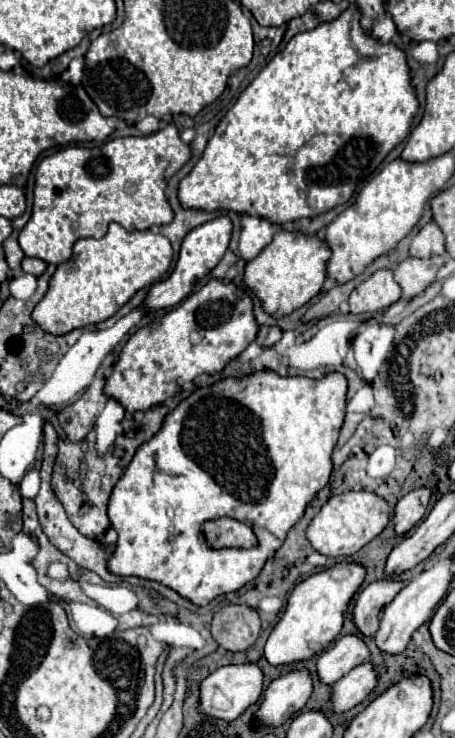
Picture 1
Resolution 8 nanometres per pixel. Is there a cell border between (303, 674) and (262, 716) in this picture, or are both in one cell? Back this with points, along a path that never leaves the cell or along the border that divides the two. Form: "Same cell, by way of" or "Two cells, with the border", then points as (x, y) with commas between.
Same cell, by way of (287, 696)

